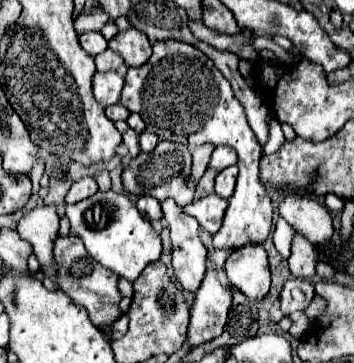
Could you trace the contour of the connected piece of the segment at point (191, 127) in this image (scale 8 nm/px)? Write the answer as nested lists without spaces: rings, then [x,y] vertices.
[[[176,39],[158,41],[154,43],[154,53],[146,65],[128,67],[120,103],[132,113],[138,113],[148,131],[156,133],[160,139],[186,143],[190,151],[204,143],[234,147],[238,153],[240,173],[234,195],[228,199],[230,205],[226,209],[224,225],[212,239],[212,249],[238,249],[244,245],[264,243],[272,231],[274,205],[260,181],[262,145],[254,139],[242,103],[234,97],[228,79],[214,67],[212,59],[190,43],[178,43]]]

